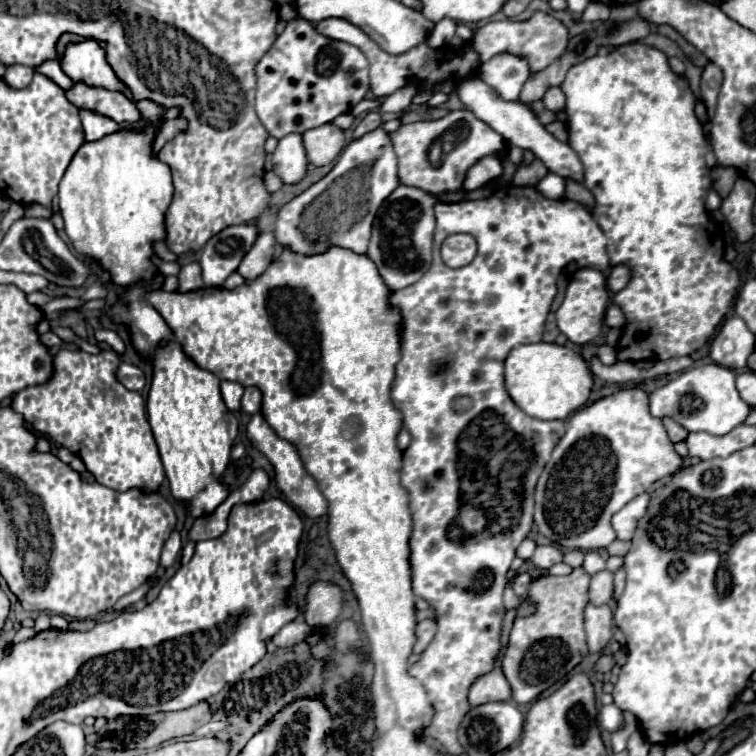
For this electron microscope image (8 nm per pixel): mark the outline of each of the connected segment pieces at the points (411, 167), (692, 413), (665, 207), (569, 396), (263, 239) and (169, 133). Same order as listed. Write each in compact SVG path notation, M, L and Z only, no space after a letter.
M452 111L436 121L416 121L402 125L396 133L390 133L394 151L398 155L400 183L412 185L430 193L456 193L464 191L464 179L468 169L482 157L506 153L504 137L484 121L476 119L470 111Z
M716 363L688 369L670 383L650 393L650 413L658 419L664 417L676 419L676 423L680 423L686 431L706 431L712 435L726 435L734 427L742 425L750 413L750 407L740 399L736 391L734 379L736 379L734 371L720 367Z
M632 43L632 45L624 45L618 47L614 51L610 51L608 55L594 55L592 59L586 59L584 63L572 65L566 73L566 79L562 83L562 91L566 95L566 113L568 113L568 135L570 135L570 147L578 153L582 165L584 165L584 185L586 189L590 189L590 193L594 195L594 219L600 225L600 229L604 231L604 235L608 237L608 257L610 257L610 265L630 265L632 277L628 281L628 285L612 295L612 303L618 305L626 317L626 325L622 329L622 335L618 339L616 345L616 359L618 361L666 361L670 357L682 357L682 355L690 355L698 349L702 349L710 337L714 335L716 327L720 325L720 321L730 313L732 305L734 305L734 297L738 293L740 287L740 275L738 271L726 261L724 257L724 239L720 237L722 229L718 223L712 221L712 217L708 217L706 211L706 195L712 189L712 179L710 179L710 169L706 167L704 161L704 151L706 151L706 139L702 133L702 125L694 115L694 105L696 105L696 97L692 93L692 89L688 87L688 81L684 81L684 77L678 77L670 71L668 65L668 57L648 45L642 43Z
M542 341L532 345L518 345L506 359L506 389L514 403L526 415L536 419L566 419L570 413L588 403L592 385L594 377L582 355L556 343Z
M260 233L254 247L248 251L248 255L242 259L238 273L246 279L246 281L254 281L256 277L260 277L268 265L272 263L274 257L274 247L276 247L276 239L272 233Z
M170 109L168 113L164 113L162 117L162 127L158 129L158 135L156 135L156 141L154 141L154 153L162 149L162 145L172 139L174 135L178 135L180 131L186 131L188 129L188 119L184 119L180 115L180 109Z

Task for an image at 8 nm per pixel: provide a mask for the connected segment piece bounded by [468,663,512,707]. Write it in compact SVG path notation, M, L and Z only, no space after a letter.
M496 663L494 671L490 671L488 675L482 675L472 687L470 687L470 705L478 707L484 703L492 703L492 701L510 701L512 699L512 689L508 687L508 681L502 673L500 663Z

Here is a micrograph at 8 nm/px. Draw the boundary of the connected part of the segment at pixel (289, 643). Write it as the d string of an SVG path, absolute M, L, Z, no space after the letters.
M300 619L284 625L276 635L274 635L274 645L276 647L294 647L296 643L304 641L304 635L308 635L308 627L304 627L304 623L300 623Z

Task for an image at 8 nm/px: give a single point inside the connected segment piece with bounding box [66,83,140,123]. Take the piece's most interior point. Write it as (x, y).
(109, 103)

